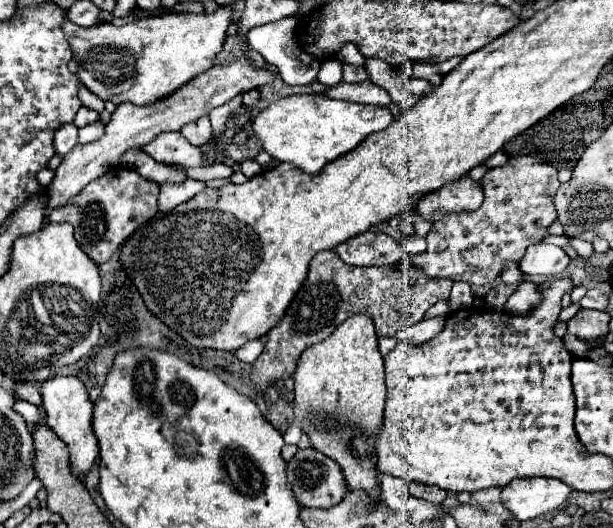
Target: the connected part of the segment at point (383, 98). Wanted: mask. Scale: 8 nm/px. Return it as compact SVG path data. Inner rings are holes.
M340 82L338 86L326 88L322 92L328 98L338 98L338 100L348 100L348 102L358 102L358 104L378 104L378 106L388 106L390 96L384 88L376 86L374 82L358 82L358 84L348 84Z

